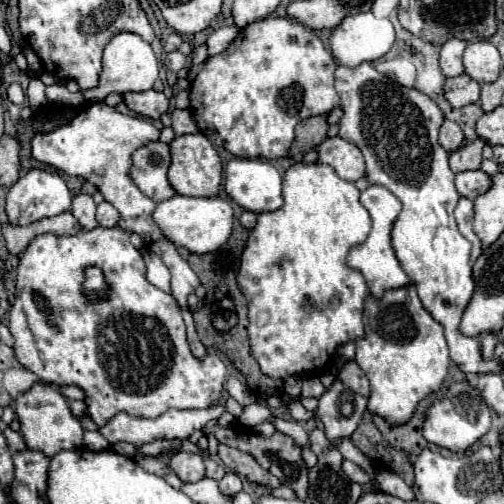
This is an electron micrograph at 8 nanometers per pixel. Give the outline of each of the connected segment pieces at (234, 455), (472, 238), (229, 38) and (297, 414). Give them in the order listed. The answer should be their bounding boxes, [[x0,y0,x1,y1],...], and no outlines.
[[218,445,280,489],[454,199,482,263],[206,25,238,59],[288,401,314,421]]

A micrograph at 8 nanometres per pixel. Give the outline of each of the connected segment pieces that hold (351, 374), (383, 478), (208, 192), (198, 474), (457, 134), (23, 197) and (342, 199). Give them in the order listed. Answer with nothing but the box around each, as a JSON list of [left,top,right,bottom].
[[338,361,370,397],[374,471,414,501],[168,133,222,197],[170,451,204,483],[440,119,464,153],[6,169,72,225],[238,163,370,379]]

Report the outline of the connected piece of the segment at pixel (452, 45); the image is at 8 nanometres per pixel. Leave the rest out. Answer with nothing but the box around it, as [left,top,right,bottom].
[440,39,466,77]

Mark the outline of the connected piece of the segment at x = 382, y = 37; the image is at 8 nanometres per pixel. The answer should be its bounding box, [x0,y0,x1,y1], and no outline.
[330,11,394,67]

